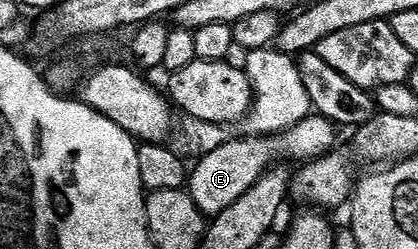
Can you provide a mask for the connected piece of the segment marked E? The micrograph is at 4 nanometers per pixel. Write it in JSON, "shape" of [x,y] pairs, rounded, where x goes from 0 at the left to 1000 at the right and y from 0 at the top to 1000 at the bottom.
{"shape":[[[742,462],[682,534],[651,534],[646,550],[577,542],[569,566],[541,562],[533,590],[488,618],[464,679],[459,667],[447,711],[447,767],[457,799],[467,799],[467,831],[476,831],[493,876],[522,871],[526,855],[543,847],[543,831],[553,831],[553,815],[562,815],[562,799],[591,783],[591,767],[610,751],[615,723],[665,655],[737,655],[780,627],[804,586],[797,578],[806,566],[806,534],[809,506],[794,486],[766,462]]]}

